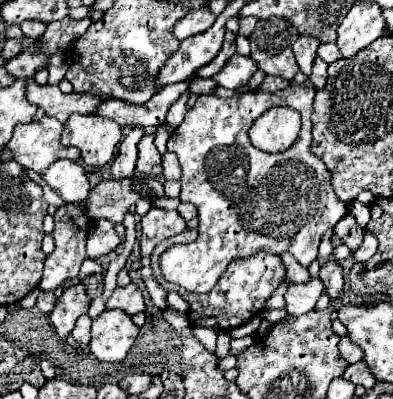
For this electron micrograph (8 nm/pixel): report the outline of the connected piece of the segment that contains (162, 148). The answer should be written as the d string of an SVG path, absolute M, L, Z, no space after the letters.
M162 124L162 126L158 126L158 134L156 134L156 148L158 148L158 152L160 154L166 154L166 142L168 142L168 138L170 138L170 128L166 126L166 124Z

